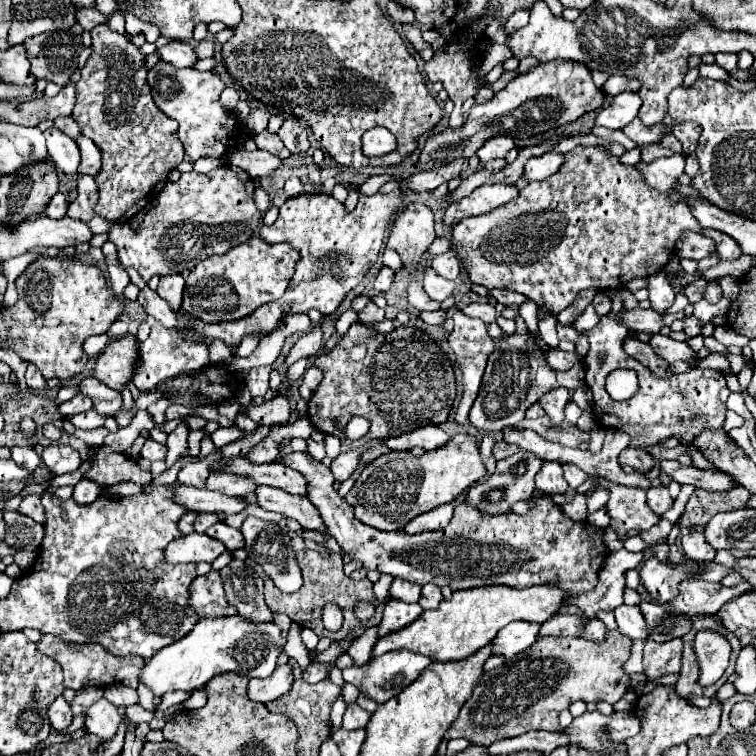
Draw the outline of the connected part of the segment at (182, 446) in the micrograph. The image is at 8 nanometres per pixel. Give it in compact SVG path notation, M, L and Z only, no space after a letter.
M182 423L182 425L178 425L170 435L168 435L168 441L166 441L166 445L168 445L168 455L166 455L166 467L170 469L180 457L188 457L190 453L188 453L188 429L186 429L186 425Z

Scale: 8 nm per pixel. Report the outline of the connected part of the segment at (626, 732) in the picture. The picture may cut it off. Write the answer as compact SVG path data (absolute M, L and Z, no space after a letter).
M598 711L584 713L572 721L564 731L574 745L582 745L590 751L610 753L628 737L634 737L641 729L639 718L632 712L614 712L602 715Z

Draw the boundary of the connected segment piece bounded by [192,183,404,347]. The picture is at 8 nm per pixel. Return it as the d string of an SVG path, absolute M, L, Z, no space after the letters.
M386 183L384 189L374 195L360 193L358 205L352 213L346 213L344 205L326 193L304 193L288 199L280 207L280 217L276 223L270 227L260 227L260 237L264 241L286 241L302 253L286 293L278 301L262 305L244 319L216 325L204 325L202 321L196 321L192 329L204 339L222 339L228 343L228 347L234 347L248 333L272 333L278 327L280 317L286 313L306 313L310 309L318 309L322 315L332 315L378 259L384 231L400 209L402 197L404 195L396 183Z

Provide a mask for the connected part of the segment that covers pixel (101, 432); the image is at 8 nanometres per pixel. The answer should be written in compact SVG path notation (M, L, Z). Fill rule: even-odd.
M100 427L100 429L92 429L92 431L76 431L76 437L78 439L82 439L86 445L92 445L92 447L96 447L96 445L102 445L104 443L104 439L106 439L106 435L108 435L110 431L106 429L106 427Z

